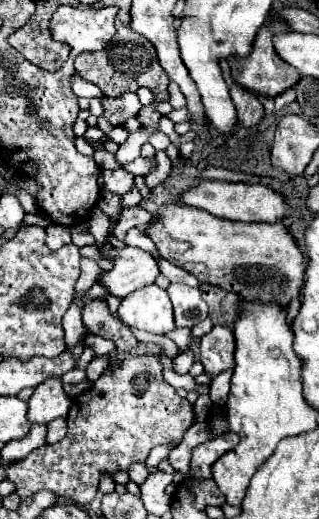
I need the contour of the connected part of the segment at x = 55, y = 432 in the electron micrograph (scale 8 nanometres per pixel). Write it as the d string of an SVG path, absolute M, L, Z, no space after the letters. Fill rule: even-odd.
M59 417L53 420L52 423L48 425L48 435L46 435L46 437L48 437L48 439L46 439L48 445L60 441L60 439L66 435L67 431L68 426L66 417Z

